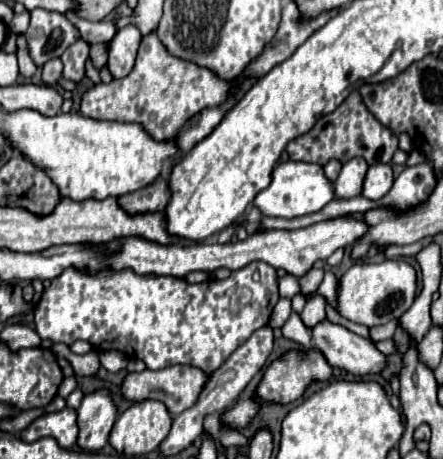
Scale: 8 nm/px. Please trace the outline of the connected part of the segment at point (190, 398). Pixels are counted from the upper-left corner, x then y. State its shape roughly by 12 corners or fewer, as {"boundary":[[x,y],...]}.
{"boundary":[[173,365],[125,377],[129,401],[163,401],[173,415],[195,405],[207,371]]}

